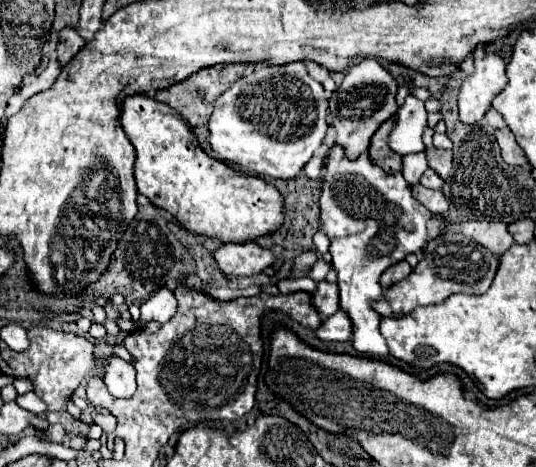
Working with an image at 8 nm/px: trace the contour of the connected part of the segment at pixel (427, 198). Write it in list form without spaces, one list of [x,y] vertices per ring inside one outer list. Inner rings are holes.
[[[421,184],[411,186],[411,190],[413,190],[413,196],[415,196],[425,208],[429,208],[433,214],[435,214],[435,212],[439,212],[439,214],[441,214],[441,212],[449,212],[451,204],[449,204],[449,200],[445,198],[443,192],[429,190],[429,188],[421,186]]]

